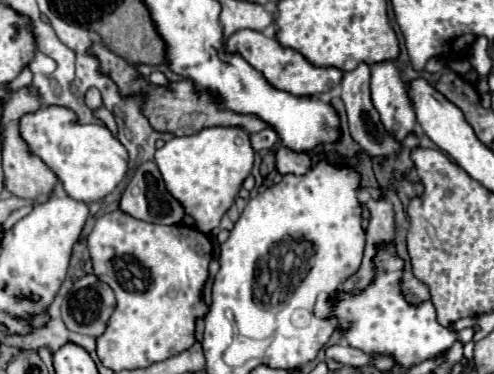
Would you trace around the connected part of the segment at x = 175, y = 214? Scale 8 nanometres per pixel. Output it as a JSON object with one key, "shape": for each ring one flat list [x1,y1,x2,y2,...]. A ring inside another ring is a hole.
{"shape":[[154,161,138,167,120,199,120,209,140,221,160,225,178,225,186,215,180,201,168,193]]}

